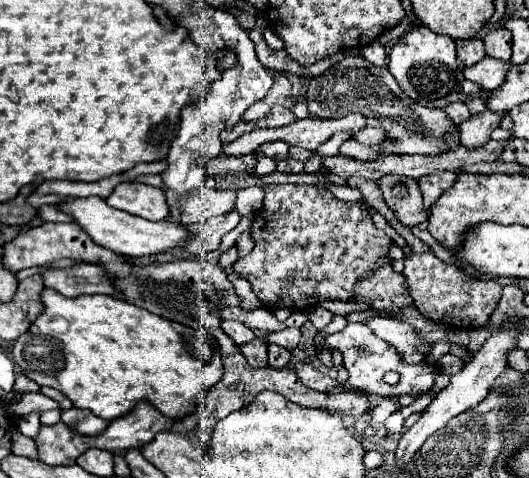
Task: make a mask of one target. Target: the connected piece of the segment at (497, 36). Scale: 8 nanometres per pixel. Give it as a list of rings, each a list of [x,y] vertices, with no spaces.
[[[507,28],[491,30],[483,38],[483,42],[485,42],[487,56],[501,58],[501,60],[509,60],[511,58],[511,32]]]

